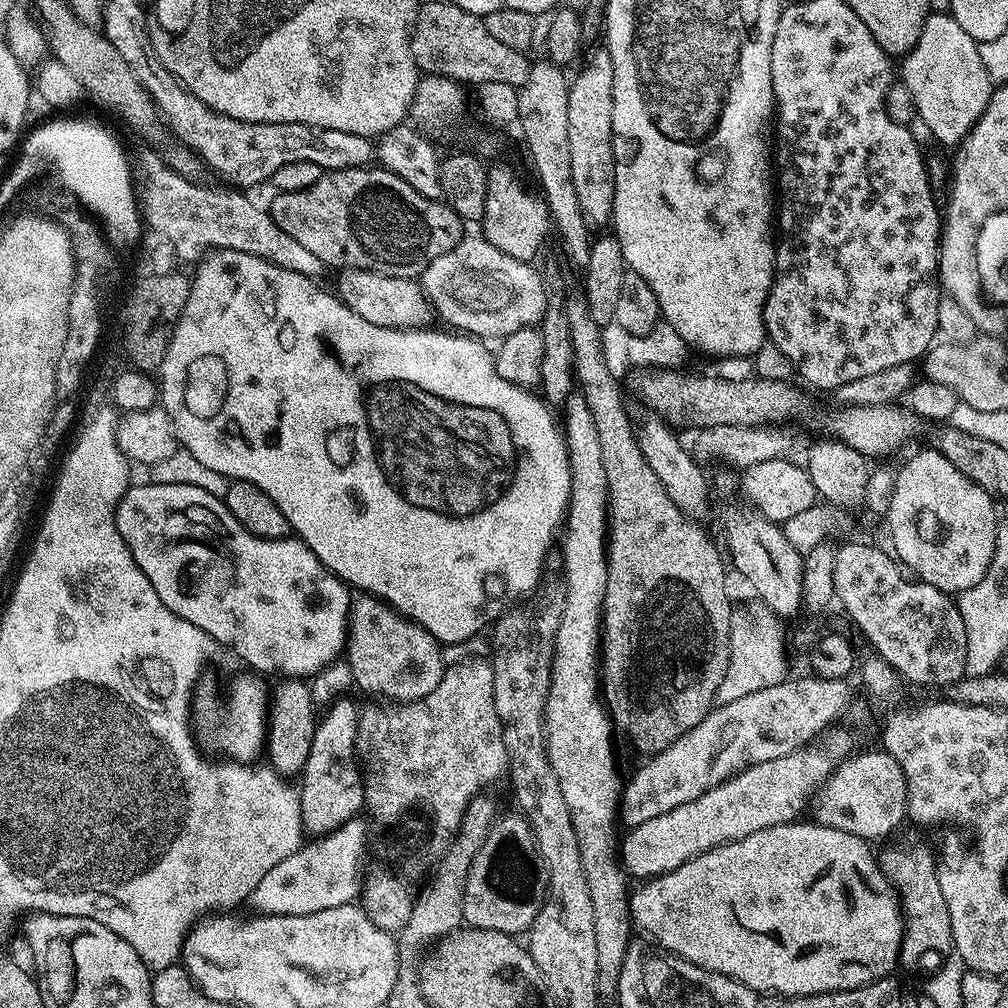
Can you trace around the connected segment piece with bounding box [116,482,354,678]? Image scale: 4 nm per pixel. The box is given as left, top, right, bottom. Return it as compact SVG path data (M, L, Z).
M144 482L137 488L136 485L129 487L127 494L116 506L116 529L118 534L122 534L134 562L142 570L142 574L146 574L150 586L154 586L158 598L162 598L164 605L174 614L178 614L178 618L202 629L211 640L216 641L221 649L229 648L253 673L267 674L269 677L272 675L276 676L275 678L311 678L345 651L348 643L348 621L354 599L353 593L344 581L329 571L324 563L307 548L303 540L299 538L266 540L261 536L255 536L250 534L250 530L241 526L238 518L230 514L223 499L215 497L214 494L199 489L198 486L158 485L151 482Z

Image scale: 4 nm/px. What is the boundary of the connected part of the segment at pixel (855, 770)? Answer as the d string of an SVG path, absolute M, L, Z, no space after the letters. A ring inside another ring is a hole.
M862 752L843 760L839 767L830 774L830 778L814 797L810 808L810 816L817 824L825 824L828 828L842 830L846 834L854 834L869 842L877 842L888 836L900 823L905 823L908 815L908 779L902 774L902 766L889 752Z

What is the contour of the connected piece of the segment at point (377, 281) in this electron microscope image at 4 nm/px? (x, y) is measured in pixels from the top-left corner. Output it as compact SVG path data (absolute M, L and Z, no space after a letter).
M345 268L339 273L336 280L335 295L340 297L340 301L350 310L354 310L357 316L366 318L374 326L386 326L387 328L423 328L429 323L428 319L433 319L434 313L432 305L420 291L415 281L410 278L401 278L399 276L386 276L384 274L374 274L364 270L354 270Z

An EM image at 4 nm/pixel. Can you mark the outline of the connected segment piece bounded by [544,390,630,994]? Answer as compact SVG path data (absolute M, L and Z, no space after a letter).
M579 390L571 392L564 399L562 411L562 431L568 446L568 464L572 467L572 497L568 500L566 531L563 533L563 575L566 577L564 613L556 635L552 681L544 707L544 741L550 766L554 774L558 774L562 798L566 798L572 824L576 827L582 866L590 886L590 902L594 906L594 942L598 946L596 983L601 993L612 994L626 968L624 955L628 952L630 913L627 894L629 881L623 867L618 866L614 840L612 844L612 823L616 824L618 820L622 791L622 780L612 776L614 725L607 711L598 703L602 613L608 577L608 483L606 469L602 466L598 429L594 427L594 414L590 414L584 393Z

